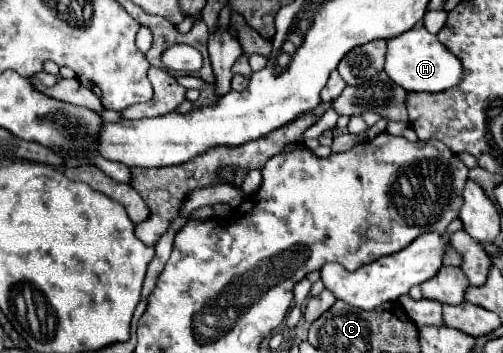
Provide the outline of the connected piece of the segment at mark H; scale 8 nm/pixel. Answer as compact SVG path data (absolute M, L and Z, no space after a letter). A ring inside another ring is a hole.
M422 23L412 27L412 31L406 31L404 35L398 35L396 39L388 41L388 51L386 51L386 67L384 71L388 77L404 87L406 91L426 91L426 93L440 93L446 89L456 87L460 83L464 67L448 47L444 47L436 35L428 33Z

